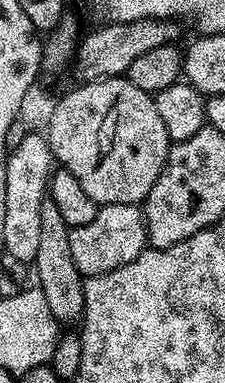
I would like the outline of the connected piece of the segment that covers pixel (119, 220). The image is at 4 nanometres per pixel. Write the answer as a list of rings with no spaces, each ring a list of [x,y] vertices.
[[[139,205],[100,206],[90,224],[71,227],[68,235],[70,256],[74,256],[74,264],[80,275],[89,278],[105,274],[114,268],[122,268],[122,264],[130,264],[130,260],[138,257],[148,246],[148,229],[144,223],[143,209]]]

